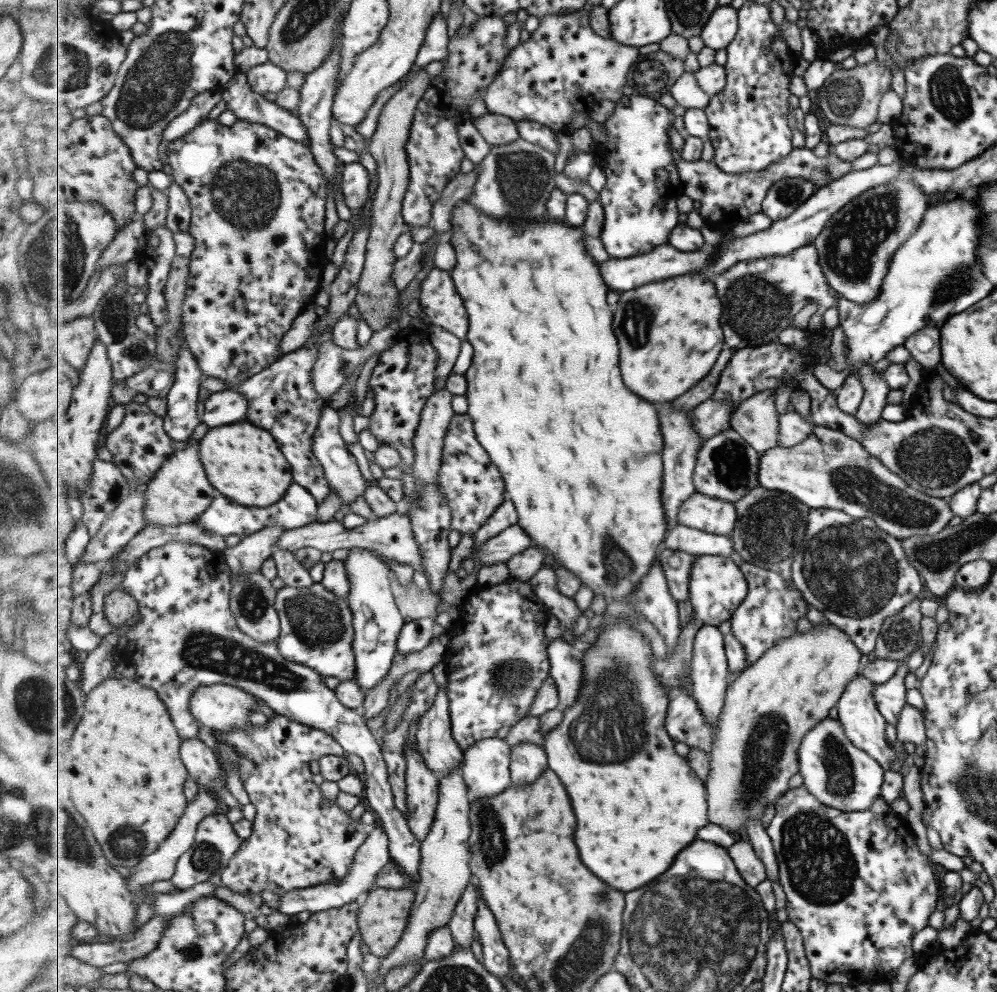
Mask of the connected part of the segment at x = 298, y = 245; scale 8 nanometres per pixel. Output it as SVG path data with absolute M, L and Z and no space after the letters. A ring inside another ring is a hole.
M215 119L205 120L197 128L194 128L189 134L183 136L178 142L171 141L167 148L168 164L170 168L170 174L173 176L173 182L180 184L183 190L187 193L192 207L192 221L189 227L189 233L194 238L195 244L190 257L190 275L188 278L188 289L186 294L186 299L183 303L183 322L186 324L184 327L185 338L187 339L189 348L191 352L195 355L198 360L199 366L205 374L205 377L219 378L224 380L226 384L233 385L240 384L244 380L263 372L266 368L269 368L272 364L275 364L282 357L282 340L289 332L289 328L293 326L293 320L299 316L299 314L305 312L311 304L314 303L318 291L321 289L321 274L325 272L325 266L327 266L328 259L325 255L325 246L327 246L328 235L325 233L325 202L327 202L327 186L329 186L328 178L326 172L319 166L318 160L315 158L311 147L307 144L297 142L295 139L289 138L285 134L280 134L278 130L274 127L267 126L265 123L252 123L245 119L238 120L235 124L231 126L225 126Z

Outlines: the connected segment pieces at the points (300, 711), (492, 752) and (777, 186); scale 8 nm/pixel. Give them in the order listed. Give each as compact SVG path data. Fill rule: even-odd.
M171 542L150 550L135 564L129 566L122 585L137 599L140 608L140 620L125 634L128 639L125 652L131 654L129 664L136 668L134 680L158 691L158 695L169 708L174 725L183 740L197 738L199 727L202 726L191 712L194 692L202 686L215 684L243 687L243 690L264 700L276 714L282 714L313 728L325 729L335 737L347 754L356 754L363 760L366 784L364 800L376 818L383 822L385 832L390 838L391 856L414 882L412 889L417 892L421 882L422 841L411 832L406 815L395 804L390 774L378 734L371 734L362 711L345 706L319 672L284 658L279 652L277 641L259 642L239 628L234 611L230 607L233 586L225 553L199 544Z
M484 738L465 750L462 773L472 803L512 786L512 748L503 738Z
M784 178L770 186L767 197L762 201L762 212L773 222L790 217L813 194L816 186L813 181L801 178Z

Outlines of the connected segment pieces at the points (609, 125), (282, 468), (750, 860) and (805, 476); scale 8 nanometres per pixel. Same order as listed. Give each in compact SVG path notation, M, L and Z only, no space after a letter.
M625 95L616 102L614 113L601 124L606 130L606 141L597 143L593 152L606 175L606 184L600 191L600 201L606 214L600 239L612 258L647 254L655 250L655 246L669 243L672 230L681 224L678 199L685 194L685 182L677 170L669 146L669 128L673 126L675 116L671 109L665 108L654 98Z
M249 422L211 428L201 440L200 450L211 484L239 504L258 507L274 505L281 501L294 482L291 464L283 456L277 440L267 430Z
M738 838L733 846L728 848L731 858L738 866L742 878L751 887L756 887L768 880L766 864L757 856L754 846L745 838Z
M815 425L814 432L805 442L792 447L779 445L762 454L758 472L760 486L787 491L812 509L832 508L841 510L853 518L870 518L877 528L897 541L915 535L934 534L947 526L954 514L949 510L946 499L935 498L911 488L863 449L855 440L841 434L839 430Z

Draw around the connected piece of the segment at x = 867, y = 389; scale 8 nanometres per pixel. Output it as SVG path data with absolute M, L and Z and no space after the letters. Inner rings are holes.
M869 364L860 367L858 374L864 392L853 416L859 425L873 425L880 420L880 413L887 405L886 398L890 389L882 376L871 370Z

